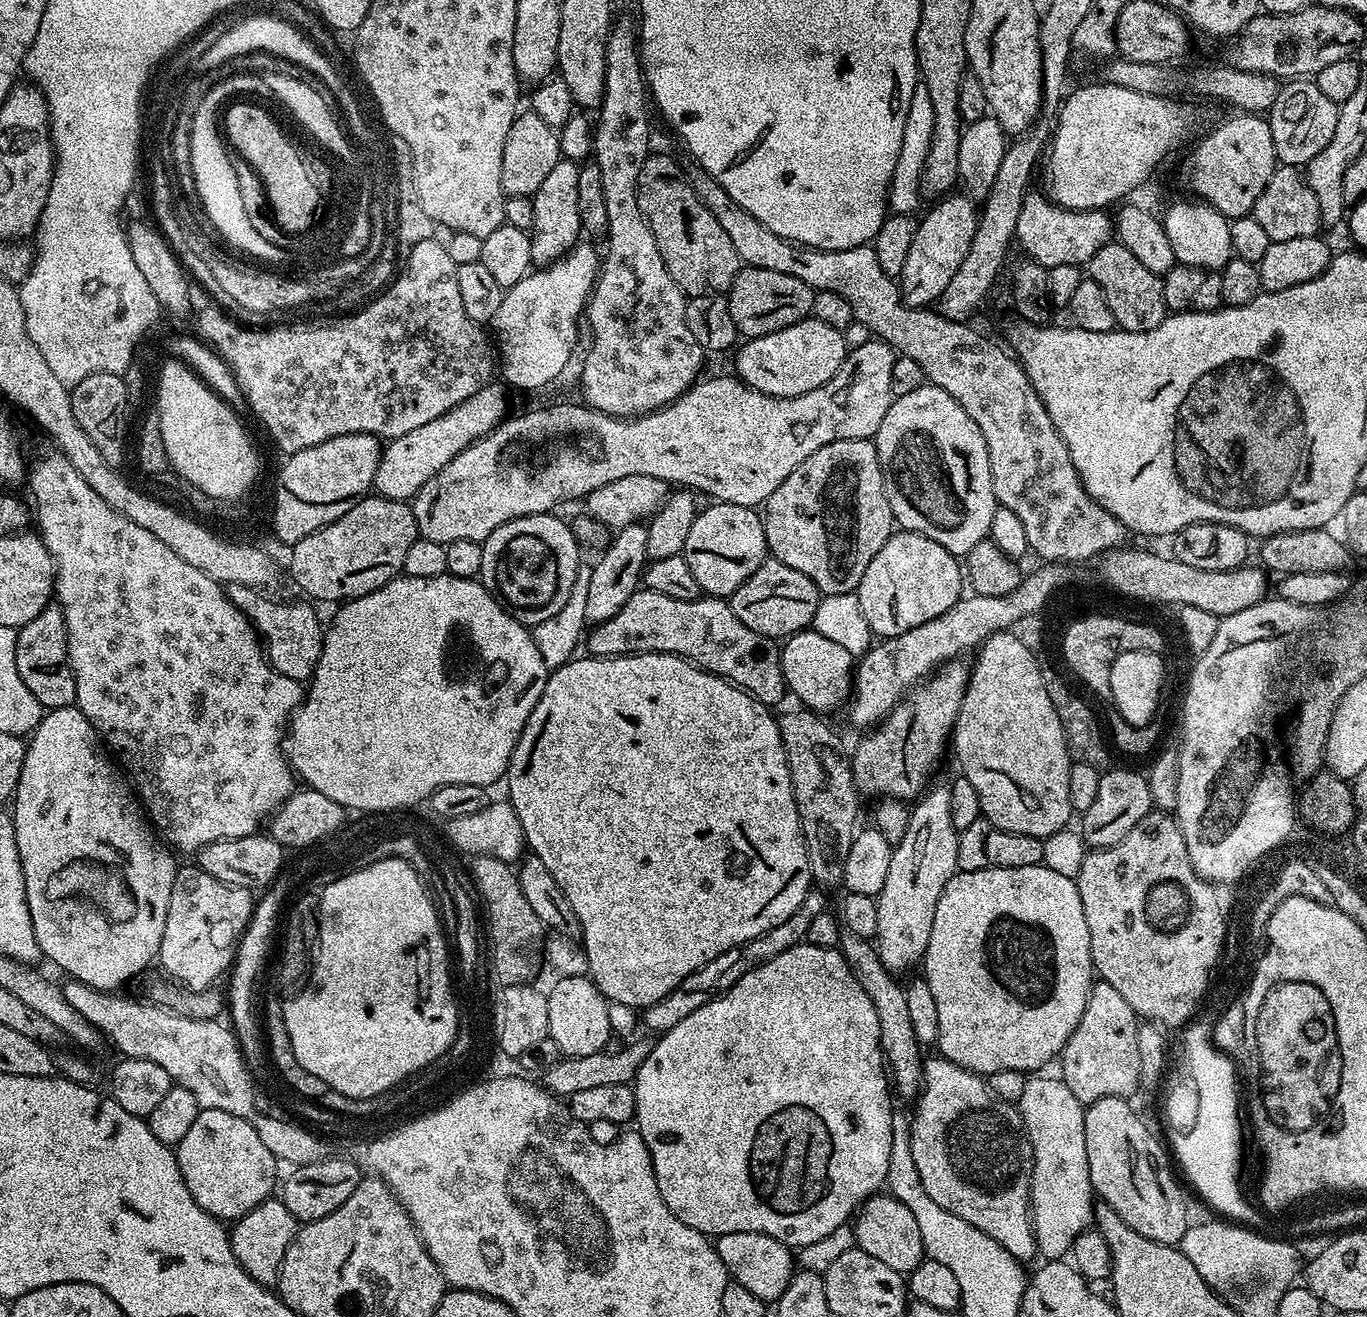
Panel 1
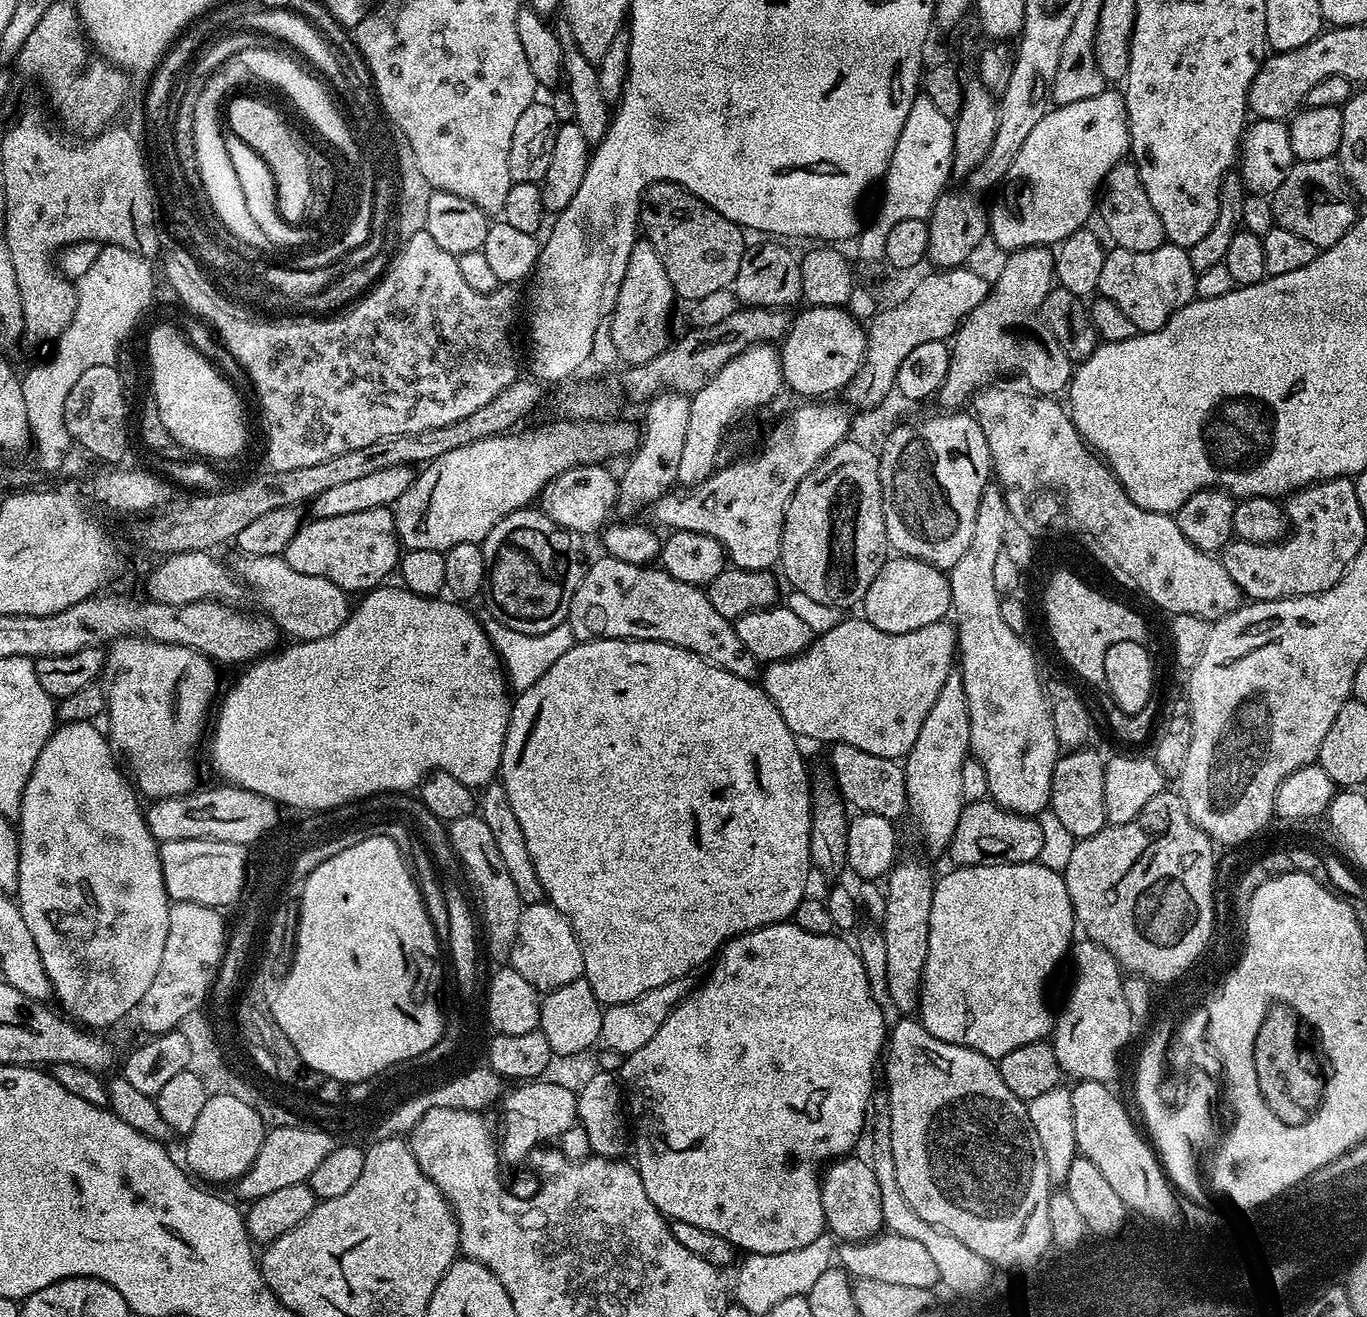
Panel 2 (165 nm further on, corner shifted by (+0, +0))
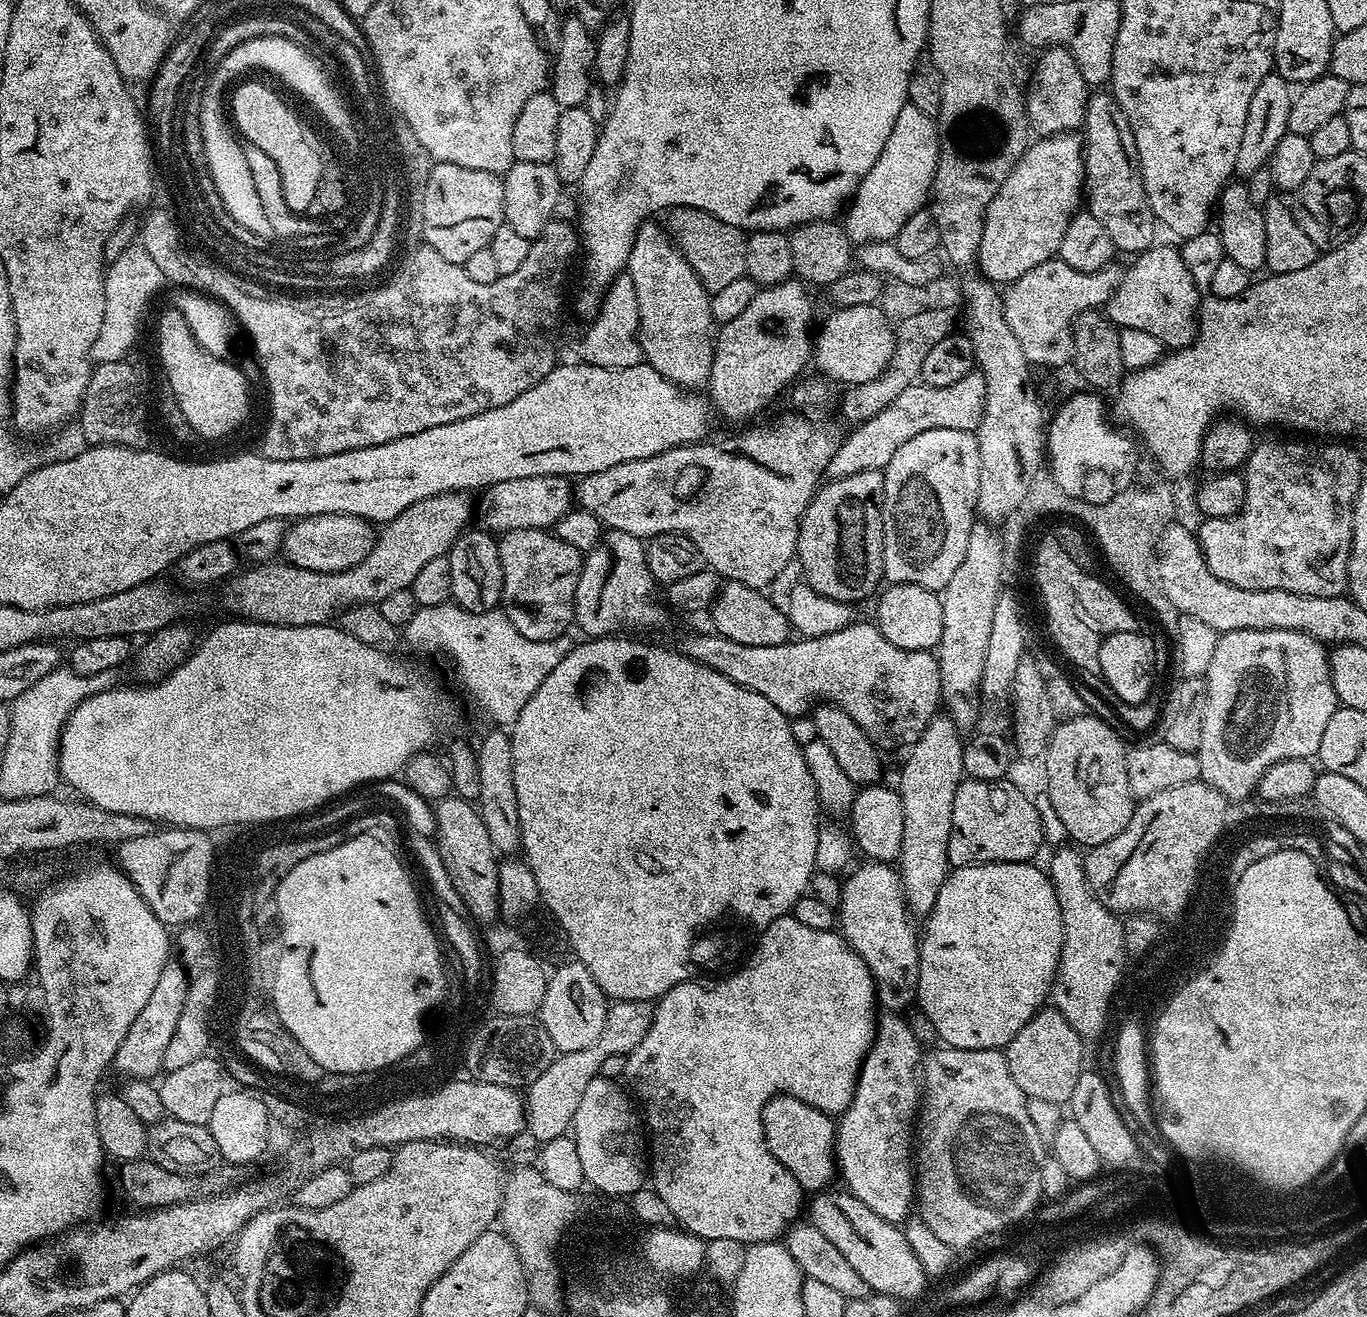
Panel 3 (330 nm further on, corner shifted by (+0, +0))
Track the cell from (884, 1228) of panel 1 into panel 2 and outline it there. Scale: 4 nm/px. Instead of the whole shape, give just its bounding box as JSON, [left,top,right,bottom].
[820,1154,884,1241]

